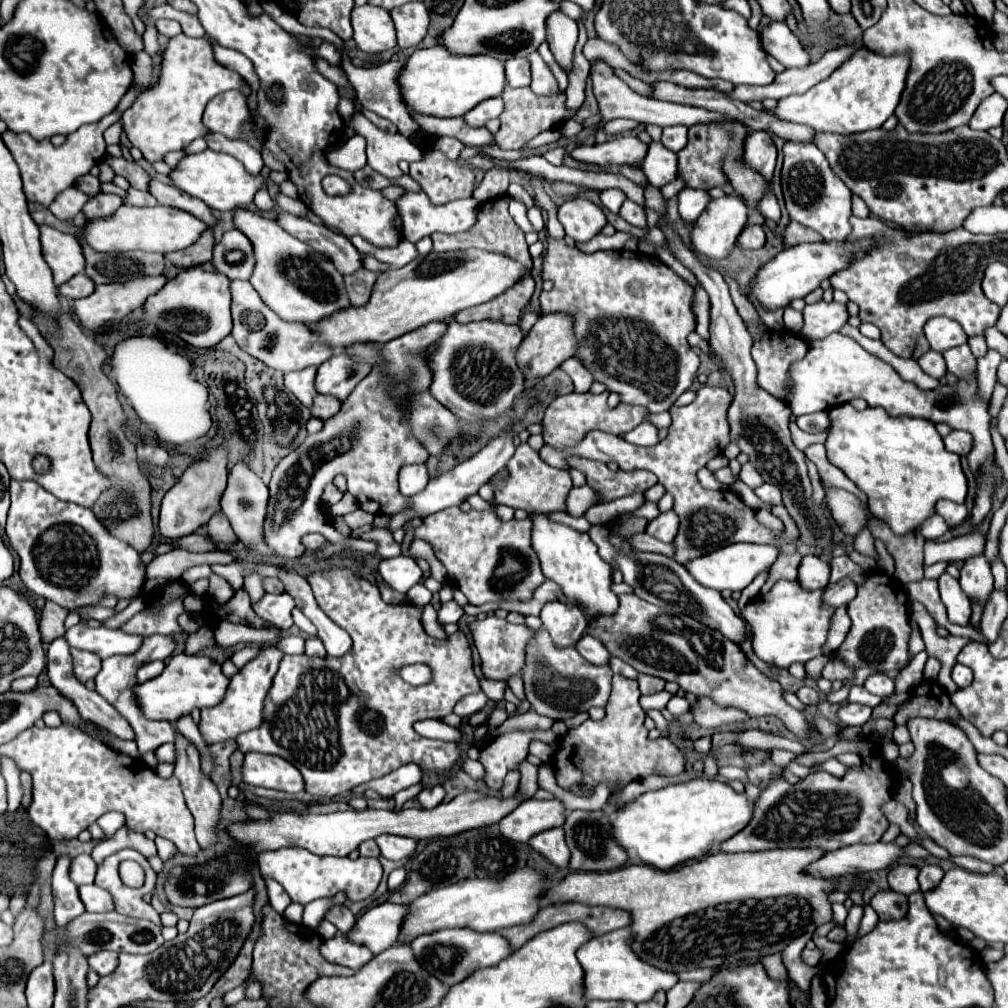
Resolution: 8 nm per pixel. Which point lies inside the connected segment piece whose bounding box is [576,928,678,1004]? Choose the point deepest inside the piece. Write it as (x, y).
(613, 971)

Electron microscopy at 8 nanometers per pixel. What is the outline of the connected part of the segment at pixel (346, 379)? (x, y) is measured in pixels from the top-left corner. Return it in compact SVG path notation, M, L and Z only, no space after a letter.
M336 354L336 358L330 358L330 362L318 366L316 390L318 394L334 396L344 402L356 384L368 376L368 372L370 370L366 370L366 366L360 366L352 358L346 358L346 354Z

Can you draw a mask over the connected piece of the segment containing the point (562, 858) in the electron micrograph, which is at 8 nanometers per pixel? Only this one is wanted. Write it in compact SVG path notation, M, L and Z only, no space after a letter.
M550 828L550 830L544 830L540 834L536 834L532 840L530 840L530 846L546 856L552 864L556 866L568 866L568 860L570 860L570 850L564 842L564 828Z

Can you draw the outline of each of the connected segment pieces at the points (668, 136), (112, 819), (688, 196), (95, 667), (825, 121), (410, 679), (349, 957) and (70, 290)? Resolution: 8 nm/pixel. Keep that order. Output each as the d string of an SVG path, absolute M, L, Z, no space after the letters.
M670 126L670 128L664 128L664 134L662 134L662 144L672 150L672 152L678 152L686 146L688 142L688 128L686 126Z
M112 811L102 815L96 822L104 832L102 840L107 840L124 825L125 816L121 813L114 813L114 811Z
M684 188L678 194L678 210L680 218L684 224L694 224L698 220L698 214L706 208L706 202L710 200L706 190L694 190L694 188Z
M72 648L72 664L74 664L74 676L84 684L86 680L94 678L100 672L100 658L92 652Z
M862 48L840 68L836 68L826 80L812 86L802 96L786 96L778 100L776 108L766 112L780 120L812 126L818 132L836 132L846 136L874 130L894 114L894 108L898 106L900 94L904 90L908 66L910 58L906 58L906 54L898 54L896 58L882 58L880 54Z
M426 664L404 666L400 670L400 674L402 674L402 680L408 682L408 684L412 684L412 686L422 686L422 684L428 684L432 680L432 670Z
M338 934L330 940L324 940L320 950L322 950L322 956L326 960L330 960L334 964L340 964L340 966L348 966L352 970L362 968L374 956L366 946L354 944L348 938L344 938L342 934Z
M78 274L72 280L68 280L66 284L58 286L58 292L66 298L66 300L76 300L76 298L86 298L90 292L94 292L94 282L90 282L90 278L86 278L86 274Z

